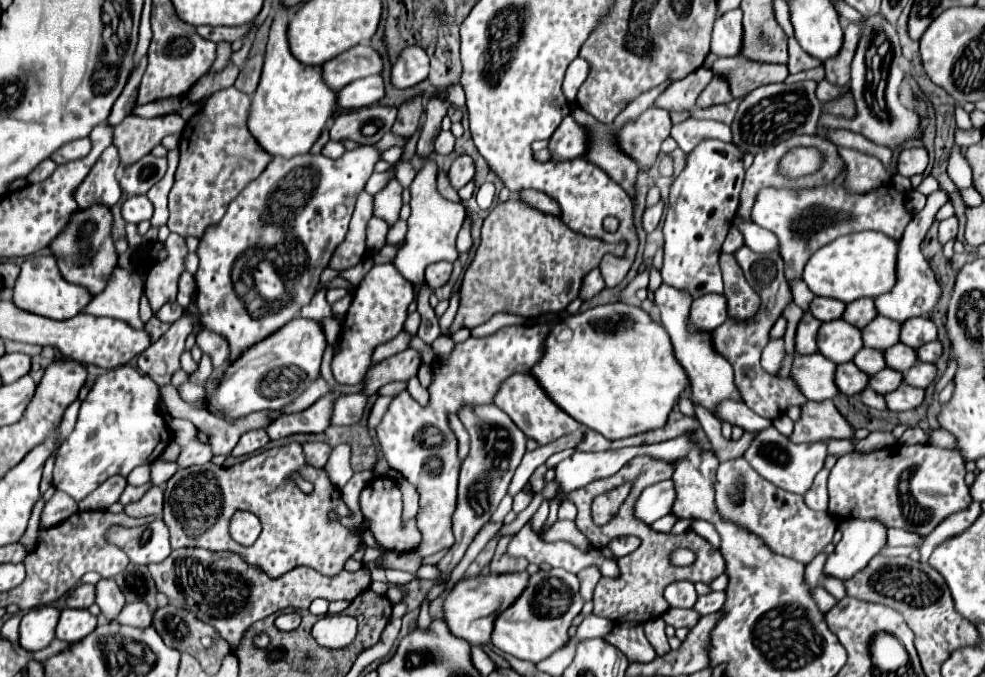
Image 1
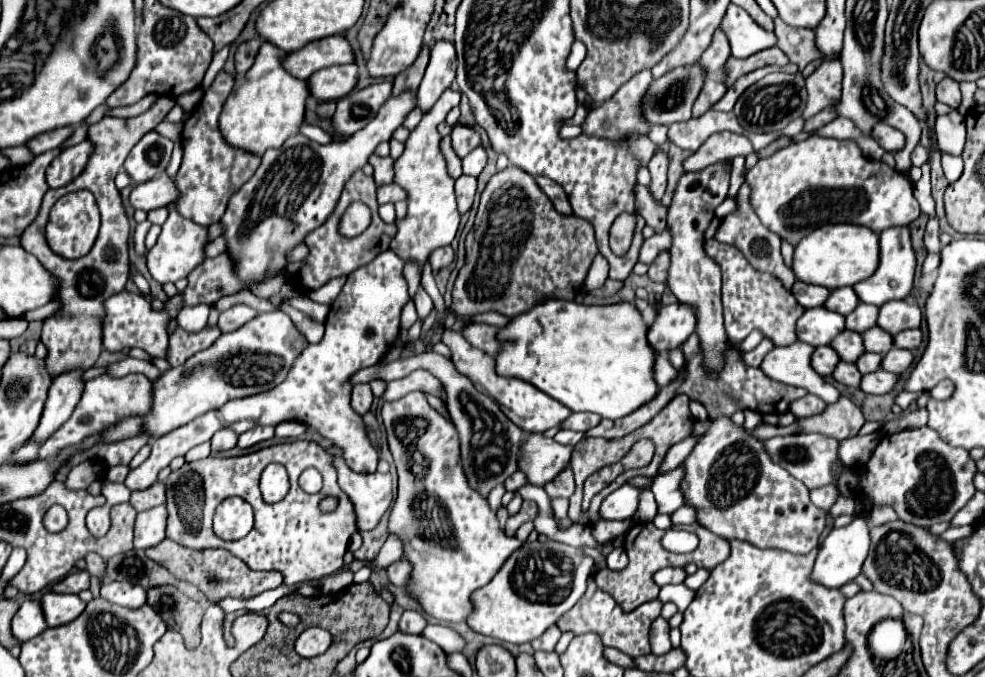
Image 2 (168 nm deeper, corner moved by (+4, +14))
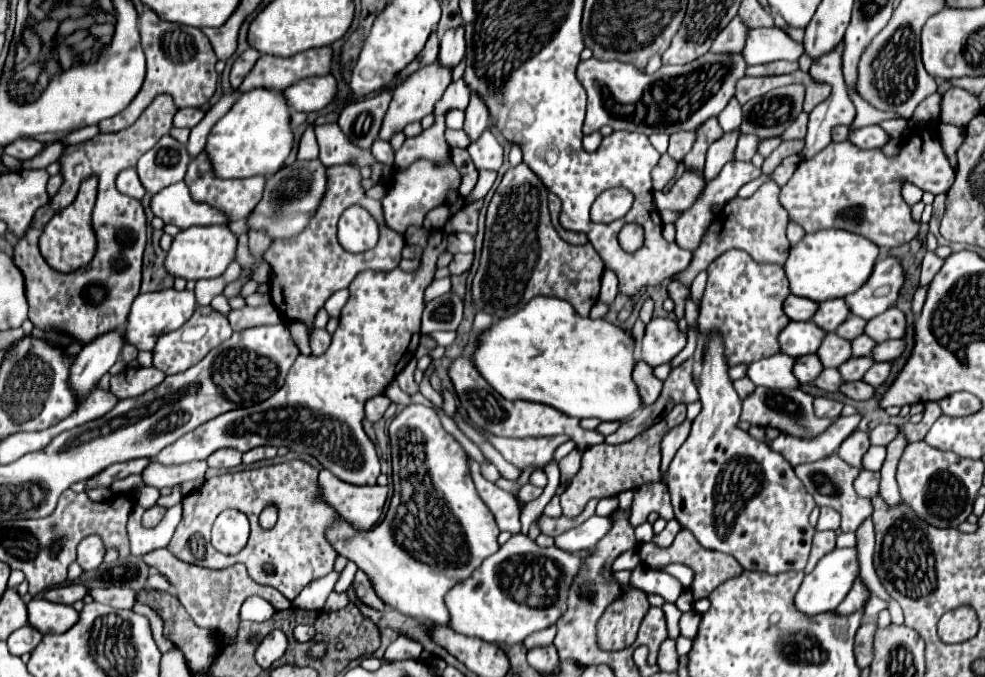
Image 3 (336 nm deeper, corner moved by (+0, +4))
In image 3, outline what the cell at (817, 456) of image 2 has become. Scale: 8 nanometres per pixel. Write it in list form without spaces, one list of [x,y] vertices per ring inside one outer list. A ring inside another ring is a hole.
[[[836,453],[824,457],[824,459],[818,459],[814,463],[802,463],[802,465],[796,465],[794,467],[796,471],[796,477],[804,483],[806,491],[814,497],[816,505],[828,505],[828,507],[834,507],[836,511],[840,511],[842,515],[842,531],[856,531],[858,525],[872,515],[872,503],[868,499],[862,499],[856,495],[854,487],[852,487],[852,481],[858,477],[860,469],[856,467],[850,467],[846,461],[842,461]]]

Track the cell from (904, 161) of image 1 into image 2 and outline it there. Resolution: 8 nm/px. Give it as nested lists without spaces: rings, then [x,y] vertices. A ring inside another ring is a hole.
[[[874,125],[870,137],[876,139],[880,143],[880,147],[884,147],[886,151],[904,149],[904,135],[898,129],[890,127],[890,125]]]

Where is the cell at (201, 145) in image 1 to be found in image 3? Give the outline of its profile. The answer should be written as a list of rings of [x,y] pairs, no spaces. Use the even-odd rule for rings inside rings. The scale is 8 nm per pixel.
[[[202,151],[198,157],[194,157],[188,165],[188,171],[186,171],[186,177],[184,177],[188,189],[190,189],[190,195],[194,201],[198,203],[208,203],[210,207],[222,211],[226,215],[226,219],[230,219],[228,223],[232,221],[238,221],[238,219],[244,219],[258,203],[258,199],[262,197],[262,187],[264,187],[264,177],[250,177],[250,179],[218,179],[216,173],[214,173],[214,167],[212,167],[212,161],[208,157],[206,151]]]

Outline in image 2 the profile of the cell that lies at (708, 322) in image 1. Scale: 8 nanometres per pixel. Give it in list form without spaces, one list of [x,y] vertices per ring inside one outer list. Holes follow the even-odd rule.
[[[674,303],[674,305],[662,305],[656,313],[654,323],[648,327],[648,341],[652,345],[654,351],[664,351],[664,349],[676,349],[680,347],[696,329],[696,315],[694,309],[682,303]]]

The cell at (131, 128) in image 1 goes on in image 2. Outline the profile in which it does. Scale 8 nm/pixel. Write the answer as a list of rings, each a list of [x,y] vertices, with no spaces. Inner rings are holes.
[[[158,97],[148,111],[144,111],[136,117],[128,117],[128,119],[104,117],[96,125],[88,127],[86,139],[94,145],[94,153],[90,155],[84,171],[76,179],[66,183],[64,187],[50,189],[46,193],[46,197],[42,199],[42,209],[40,209],[38,217],[30,223],[26,233],[22,233],[22,237],[20,237],[20,245],[28,253],[32,253],[44,265],[44,269],[48,273],[54,273],[54,277],[58,277],[58,283],[60,283],[58,299],[56,299],[56,301],[60,301],[60,309],[54,315],[46,317],[44,325],[42,325],[42,343],[48,347],[46,365],[48,365],[48,371],[52,377],[56,377],[64,371],[70,371],[78,365],[84,369],[90,369],[102,351],[102,301],[106,301],[106,297],[112,297],[114,293],[120,293],[130,279],[130,257],[128,257],[130,221],[128,221],[126,209],[122,205],[122,195],[120,195],[118,187],[114,185],[114,177],[122,169],[132,147],[148,131],[152,131],[160,121],[164,121],[164,117],[174,107],[174,103],[176,101],[170,97]],[[78,189],[88,189],[94,193],[100,215],[102,215],[102,225],[100,225],[100,235],[98,235],[92,251],[80,259],[70,261],[70,259],[64,259],[64,257],[58,257],[56,253],[52,253],[52,249],[48,247],[46,237],[44,237],[44,227],[46,227],[52,205],[62,195],[78,191]]]

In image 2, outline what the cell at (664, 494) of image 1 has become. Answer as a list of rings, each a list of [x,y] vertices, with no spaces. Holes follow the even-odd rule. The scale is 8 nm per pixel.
[[[622,485],[614,493],[610,493],[600,505],[602,519],[628,519],[638,509],[638,495],[640,489],[632,485]]]

